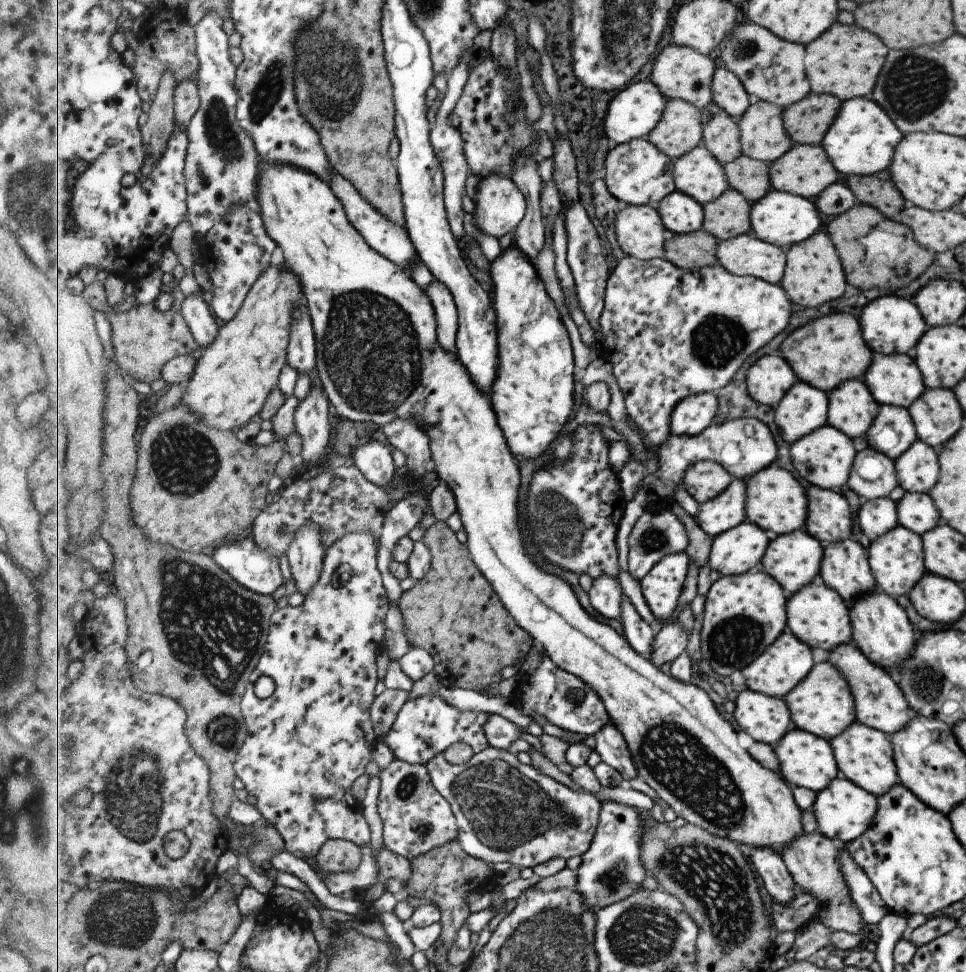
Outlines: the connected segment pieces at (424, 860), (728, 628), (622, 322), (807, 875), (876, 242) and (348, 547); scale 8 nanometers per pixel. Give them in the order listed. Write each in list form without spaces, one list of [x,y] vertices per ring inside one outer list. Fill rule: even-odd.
[[[459,839],[436,848],[426,855],[419,855],[411,861],[413,874],[411,880],[405,885],[404,894],[417,898],[426,898],[442,910],[443,928],[440,939],[448,950],[453,948],[453,943],[458,939],[462,926],[467,922],[471,910],[465,898],[471,892],[491,892],[487,888],[491,884],[500,884],[500,875],[491,868],[491,864],[466,853]]]
[[[746,572],[739,576],[721,576],[711,584],[705,595],[705,610],[701,629],[701,654],[710,662],[712,670],[731,676],[737,670],[742,671],[758,659],[786,630],[788,630],[789,594],[768,572]]]
[[[627,255],[623,260],[617,262],[616,267],[611,270],[610,280],[606,288],[605,302],[606,305],[600,320],[600,329],[604,338],[606,354],[612,362],[615,380],[620,384],[620,389],[623,391],[627,412],[631,420],[634,421],[638,432],[642,435],[646,446],[654,451],[656,456],[659,456],[657,451],[660,450],[672,433],[670,424],[675,407],[687,397],[701,393],[714,393],[731,384],[733,376],[738,374],[738,370],[753,352],[757,352],[761,346],[765,346],[780,332],[786,330],[789,321],[793,318],[793,306],[795,306],[795,303],[790,299],[781,284],[771,284],[754,276],[735,276],[721,264],[688,271],[679,268],[676,264],[663,257],[641,260],[631,255]]]
[[[819,832],[805,833],[793,841],[784,850],[782,857],[787,863],[789,872],[793,875],[797,886],[811,893],[819,904],[817,918],[830,931],[843,931],[852,935],[866,933],[866,922],[861,918],[859,909],[851,900],[848,886],[840,869],[838,850],[832,840]]]
[[[855,203],[849,210],[835,215],[826,225],[838,256],[843,256],[842,268],[847,268],[847,280],[857,288],[901,288],[918,277],[935,253],[921,248],[912,237],[910,228],[898,220],[884,217],[871,205]]]
[[[357,532],[340,538],[337,543],[326,549],[324,571],[315,588],[312,588],[312,591],[305,596],[303,604],[298,607],[287,605],[274,612],[270,626],[270,635],[268,636],[264,653],[261,655],[254,674],[251,675],[250,683],[247,685],[246,694],[242,702],[244,717],[248,726],[248,735],[234,764],[237,776],[244,783],[244,789],[247,793],[251,793],[256,797],[256,806],[261,811],[266,822],[279,829],[281,836],[286,842],[286,850],[294,854],[297,858],[315,859],[329,838],[347,839],[348,841],[355,842],[355,844],[358,844],[362,848],[362,863],[357,870],[353,872],[338,872],[327,876],[325,879],[327,888],[334,895],[345,894],[345,892],[351,892],[351,890],[357,890],[357,888],[365,888],[373,892],[375,888],[378,889],[380,886],[380,868],[378,867],[377,858],[375,862],[373,850],[369,846],[371,844],[371,830],[369,830],[369,824],[367,824],[367,820],[363,816],[360,802],[355,800],[353,794],[351,794],[353,782],[359,776],[367,773],[369,762],[373,762],[371,760],[371,754],[373,754],[373,746],[375,746],[375,740],[377,740],[374,724],[372,723],[372,714],[369,710],[371,710],[373,700],[375,700],[375,686],[377,686],[377,682],[380,680],[378,656],[384,651],[384,646],[387,642],[385,639],[386,616],[391,607],[386,585],[383,582],[382,572],[378,567],[378,546],[377,537],[373,533]],[[259,676],[269,676],[275,682],[275,691],[266,699],[261,699],[255,694],[255,680]]]

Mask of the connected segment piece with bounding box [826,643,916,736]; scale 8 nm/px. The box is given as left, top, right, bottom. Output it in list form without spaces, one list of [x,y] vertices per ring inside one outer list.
[[[843,643],[842,646],[835,647],[834,650],[828,652],[826,661],[839,670],[847,680],[855,700],[855,720],[857,722],[879,729],[888,736],[905,727],[914,718],[916,712],[908,707],[900,687],[895,684],[886,669],[876,665],[857,647]]]

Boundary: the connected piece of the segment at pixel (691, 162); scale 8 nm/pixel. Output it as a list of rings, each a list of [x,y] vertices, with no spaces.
[[[704,144],[674,161],[674,179],[677,191],[695,197],[704,206],[730,188],[725,166]]]

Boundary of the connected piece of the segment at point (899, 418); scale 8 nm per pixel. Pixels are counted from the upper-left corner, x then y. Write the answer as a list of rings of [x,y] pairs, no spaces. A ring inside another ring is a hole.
[[[879,405],[878,409],[879,420],[863,435],[869,448],[893,461],[917,439],[914,426],[907,409],[893,405]]]

